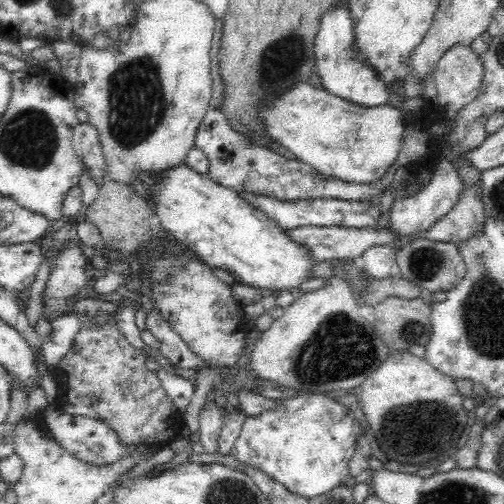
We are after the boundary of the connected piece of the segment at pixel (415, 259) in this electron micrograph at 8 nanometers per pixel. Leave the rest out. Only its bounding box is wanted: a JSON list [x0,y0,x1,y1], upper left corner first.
[396,239,466,293]

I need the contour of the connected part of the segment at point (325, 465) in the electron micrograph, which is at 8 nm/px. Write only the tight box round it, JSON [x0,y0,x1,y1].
[230,393,362,499]

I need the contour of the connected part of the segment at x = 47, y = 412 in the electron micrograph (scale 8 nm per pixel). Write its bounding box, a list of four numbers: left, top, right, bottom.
[42,406,130,466]

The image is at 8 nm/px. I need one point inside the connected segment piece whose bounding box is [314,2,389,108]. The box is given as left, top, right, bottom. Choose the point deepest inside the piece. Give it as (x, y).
(339, 70)

